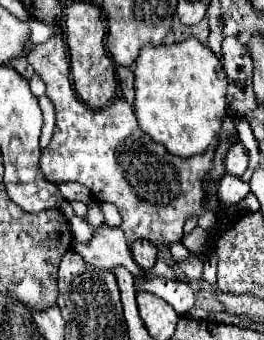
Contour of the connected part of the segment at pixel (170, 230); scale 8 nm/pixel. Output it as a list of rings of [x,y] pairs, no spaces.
[[[52,37],[42,45],[36,45],[32,51],[26,55],[28,63],[34,67],[34,71],[42,77],[46,83],[46,95],[56,107],[56,127],[54,135],[48,143],[48,147],[42,151],[40,159],[40,169],[44,177],[56,185],[68,183],[68,181],[78,181],[86,185],[92,195],[98,201],[108,201],[114,203],[122,215],[122,225],[120,229],[126,235],[126,241],[132,245],[138,239],[152,241],[156,245],[170,245],[174,241],[182,239],[182,227],[188,217],[197,215],[199,217],[198,226],[204,230],[212,231],[218,222],[216,215],[204,207],[204,189],[202,189],[202,177],[210,169],[212,163],[212,153],[214,149],[208,149],[208,153],[196,155],[196,157],[176,157],[168,153],[160,143],[154,143],[144,131],[138,127],[134,109],[124,101],[124,99],[114,99],[110,105],[104,109],[90,109],[84,105],[70,83],[70,63],[66,55],[66,47],[62,37]]]

